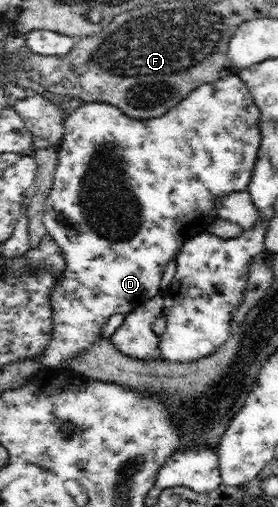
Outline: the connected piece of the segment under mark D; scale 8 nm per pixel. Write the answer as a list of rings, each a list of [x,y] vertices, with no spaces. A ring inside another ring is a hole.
[[[237,73],[222,77],[213,83],[204,83],[196,87],[189,97],[180,101],[179,105],[172,107],[162,117],[149,120],[137,120],[125,115],[118,107],[103,102],[83,103],[74,110],[65,121],[65,133],[57,143],[58,160],[52,187],[45,199],[45,209],[42,222],[48,234],[55,240],[57,247],[61,248],[65,258],[66,269],[61,273],[61,281],[53,287],[53,293],[49,293],[49,305],[53,308],[51,325],[53,328],[51,341],[47,349],[41,355],[39,362],[47,368],[62,370],[65,361],[73,359],[83,350],[89,349],[102,336],[103,327],[111,315],[115,313],[131,313],[145,301],[153,299],[161,292],[161,278],[167,263],[173,260],[187,238],[209,231],[210,225],[217,218],[216,201],[221,196],[228,196],[231,192],[245,191],[251,181],[253,170],[258,160],[258,151],[261,145],[262,135],[259,127],[261,111],[255,103],[247,84],[241,80]]]

